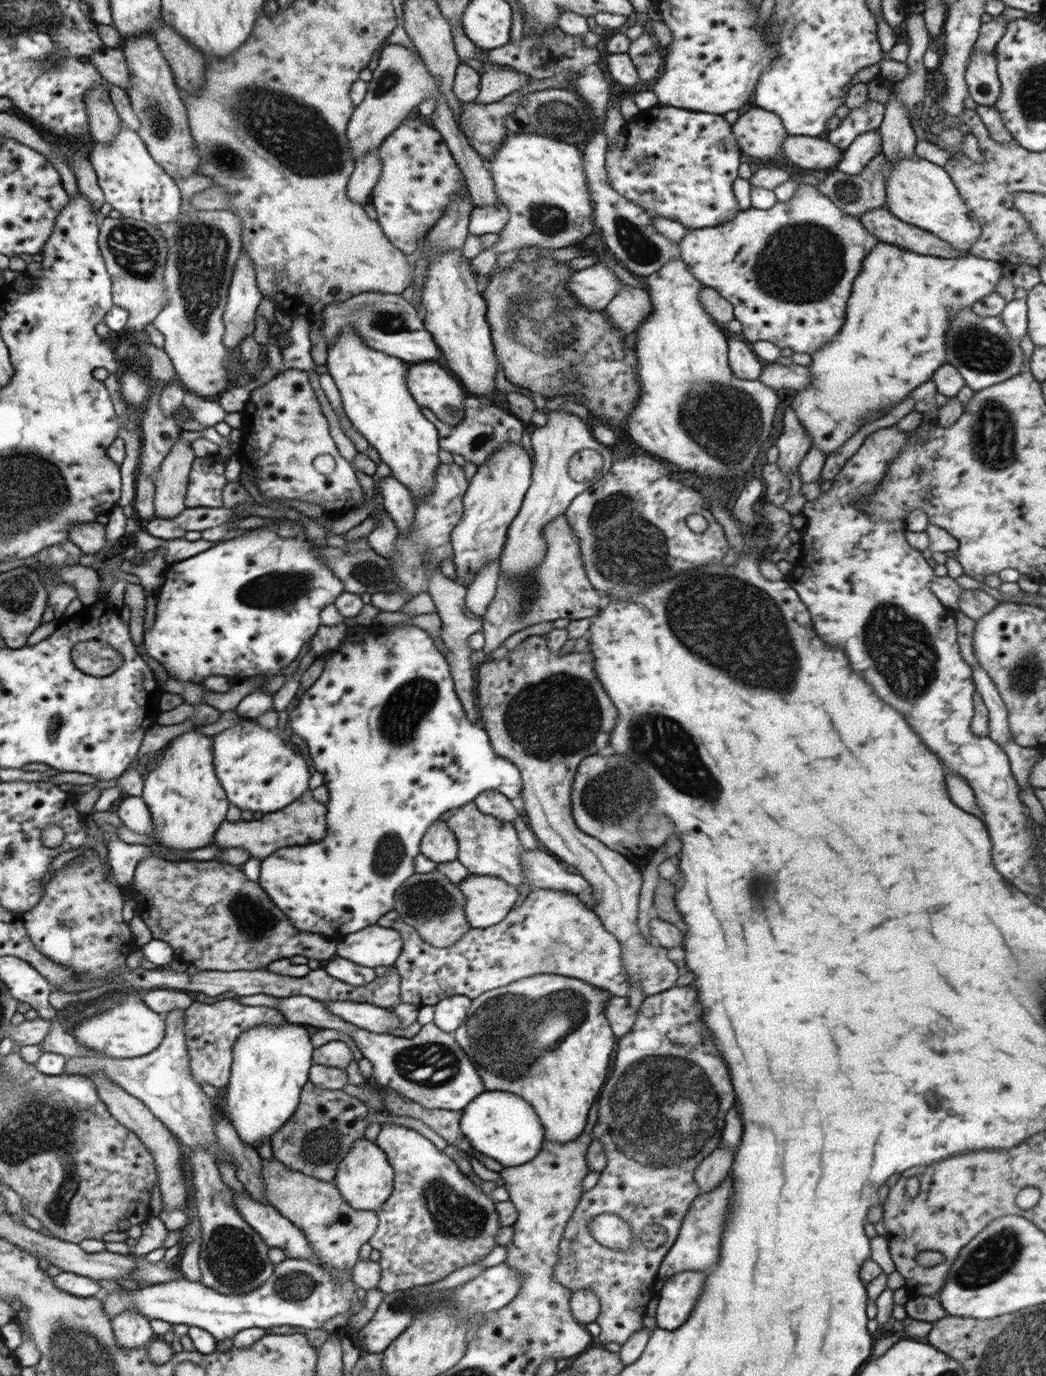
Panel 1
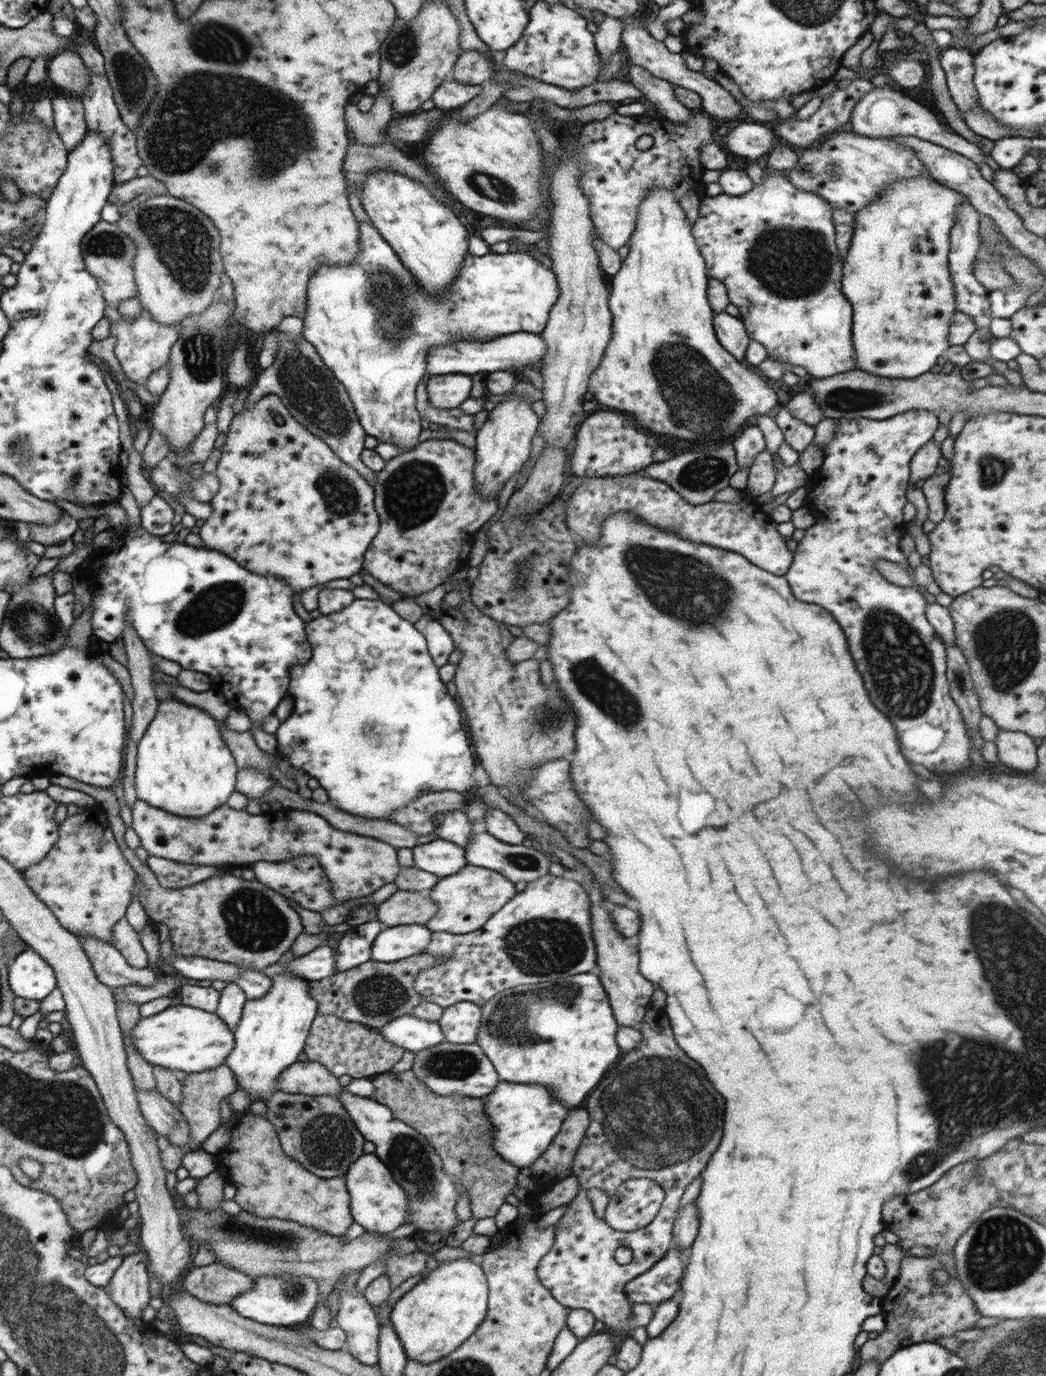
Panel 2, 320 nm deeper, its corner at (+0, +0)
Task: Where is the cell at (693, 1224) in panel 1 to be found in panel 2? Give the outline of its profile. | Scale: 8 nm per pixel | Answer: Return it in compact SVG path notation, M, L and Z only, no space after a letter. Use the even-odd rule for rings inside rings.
M673 1246L652 1268L626 1284L624 1292L629 1303L652 1304L662 1303L674 1296L680 1289L688 1251Z

